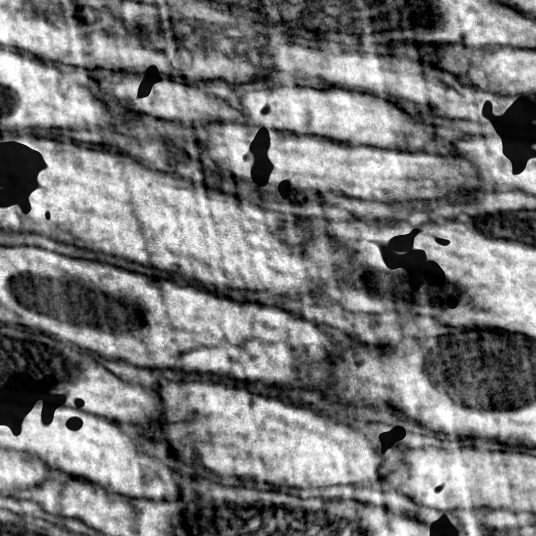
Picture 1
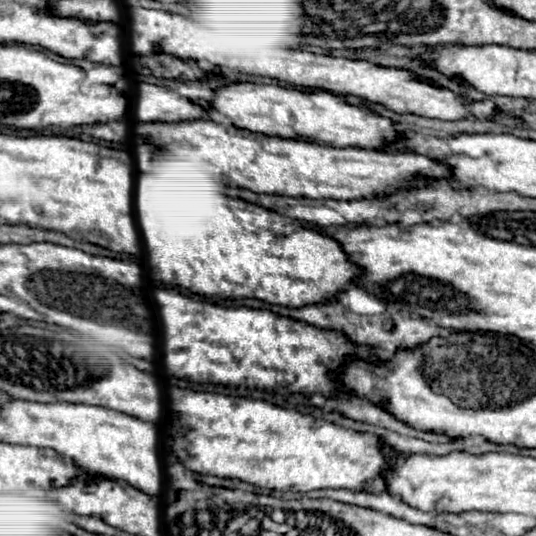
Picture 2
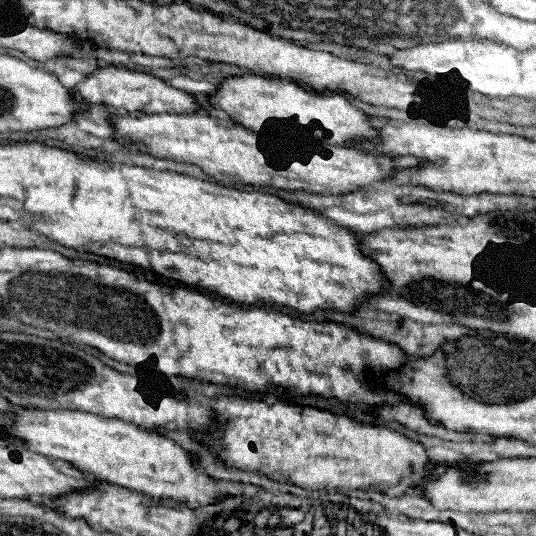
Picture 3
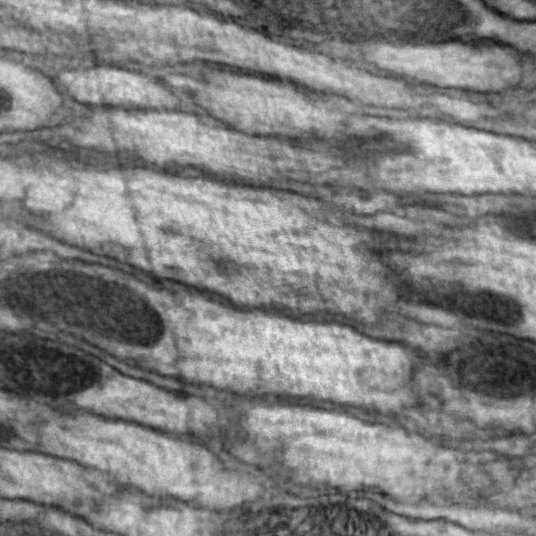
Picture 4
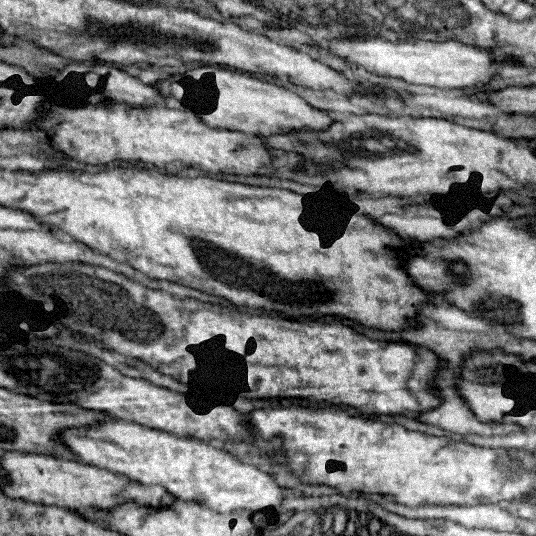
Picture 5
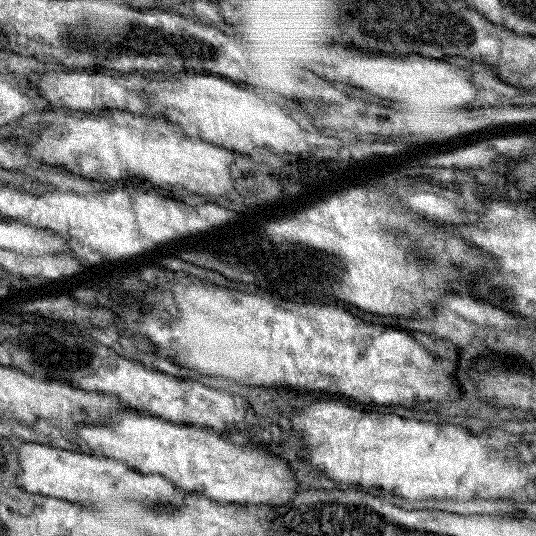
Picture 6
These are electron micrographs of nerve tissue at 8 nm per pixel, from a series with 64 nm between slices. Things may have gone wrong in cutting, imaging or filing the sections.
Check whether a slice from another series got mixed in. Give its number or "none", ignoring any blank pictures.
none

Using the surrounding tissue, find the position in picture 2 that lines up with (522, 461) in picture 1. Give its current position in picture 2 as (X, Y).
(513, 462)

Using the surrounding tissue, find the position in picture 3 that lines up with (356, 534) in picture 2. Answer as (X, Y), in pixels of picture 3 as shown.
(373, 532)

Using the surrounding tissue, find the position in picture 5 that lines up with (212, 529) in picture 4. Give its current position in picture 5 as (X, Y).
(212, 529)

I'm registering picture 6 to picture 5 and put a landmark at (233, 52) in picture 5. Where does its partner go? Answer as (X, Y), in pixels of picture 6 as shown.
(236, 62)

